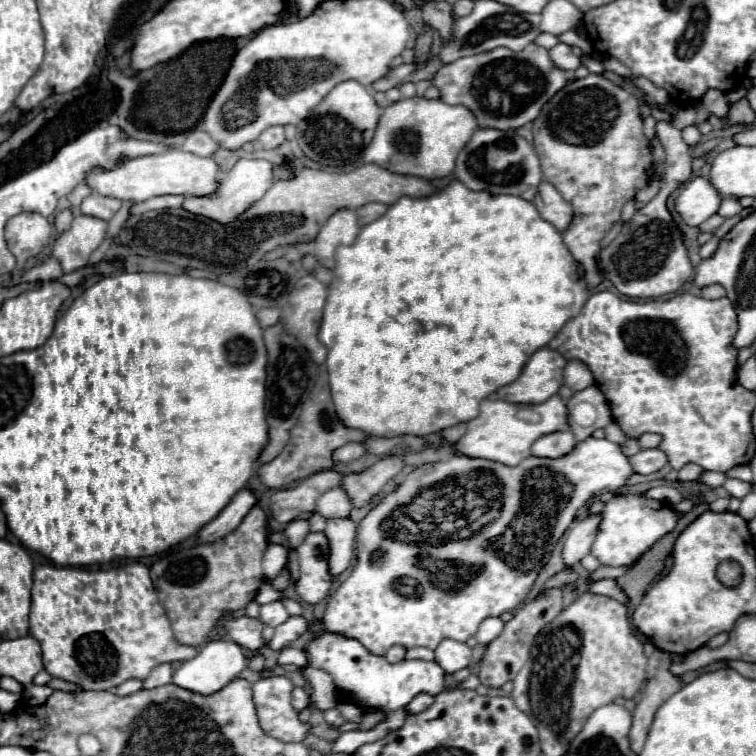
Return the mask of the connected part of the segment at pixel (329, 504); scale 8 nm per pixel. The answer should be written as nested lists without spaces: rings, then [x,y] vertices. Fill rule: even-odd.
[[[336,486],[328,492],[324,492],[318,502],[316,502],[316,512],[322,514],[324,518],[334,518],[334,516],[350,516],[350,498],[348,494]]]

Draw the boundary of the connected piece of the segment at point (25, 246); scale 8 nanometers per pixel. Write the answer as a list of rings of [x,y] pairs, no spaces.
[[[16,214],[8,220],[4,238],[10,242],[10,252],[16,258],[16,274],[22,272],[24,262],[38,254],[50,240],[52,224],[42,214]]]

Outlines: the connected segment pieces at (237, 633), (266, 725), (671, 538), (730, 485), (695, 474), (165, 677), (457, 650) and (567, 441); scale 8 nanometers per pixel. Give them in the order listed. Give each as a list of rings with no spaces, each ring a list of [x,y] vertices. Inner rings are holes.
[[[248,616],[230,618],[224,622],[224,630],[228,632],[228,636],[236,644],[240,644],[242,648],[248,648],[248,650],[258,650],[260,646],[264,646],[262,628],[264,628],[264,624],[258,618],[248,618]]]
[[[284,676],[260,678],[254,684],[254,704],[256,704],[260,726],[268,736],[278,738],[282,742],[302,742],[306,738],[310,726],[302,724],[298,720],[298,712],[294,712],[292,708],[292,682],[288,678]]]
[[[706,502],[698,504],[692,512],[684,514],[682,520],[678,522],[678,526],[676,526],[670,534],[666,534],[662,540],[658,540],[658,542],[640,558],[640,562],[638,562],[634,568],[630,568],[622,578],[618,578],[618,584],[624,588],[624,592],[626,592],[628,598],[630,598],[630,604],[628,604],[628,612],[630,612],[630,614],[632,614],[632,612],[636,610],[636,606],[640,604],[640,600],[642,600],[648,584],[664,570],[664,560],[666,560],[666,556],[672,554],[674,542],[676,542],[676,538],[680,536],[680,532],[682,532],[696,516],[700,516],[704,510],[708,510],[708,504],[706,504]]]
[[[726,478],[726,482],[722,484],[722,488],[734,496],[734,498],[742,498],[750,492],[750,484],[748,482],[742,482],[742,480],[734,480],[734,478]]]
[[[686,464],[686,466],[678,472],[678,480],[680,480],[680,482],[692,482],[692,480],[698,480],[702,472],[704,472],[704,470],[702,470],[698,464]]]
[[[164,662],[164,664],[158,664],[150,676],[144,680],[144,688],[156,688],[156,686],[164,686],[164,684],[170,684],[172,682],[172,674],[174,674],[174,666]]]
[[[442,640],[438,644],[438,648],[434,650],[436,662],[448,672],[456,672],[462,668],[470,666],[470,658],[472,658],[472,650],[464,644],[464,642],[456,642],[456,640]]]
[[[552,432],[546,436],[540,436],[530,452],[534,456],[546,456],[546,458],[554,458],[554,456],[564,456],[566,452],[570,452],[570,448],[574,448],[576,438],[572,432]]]

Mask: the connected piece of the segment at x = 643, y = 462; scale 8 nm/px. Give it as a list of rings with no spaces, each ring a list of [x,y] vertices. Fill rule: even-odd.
[[[642,450],[634,456],[628,458],[630,464],[632,464],[632,470],[636,474],[652,474],[652,472],[658,472],[668,460],[666,460],[666,454],[662,450]]]

